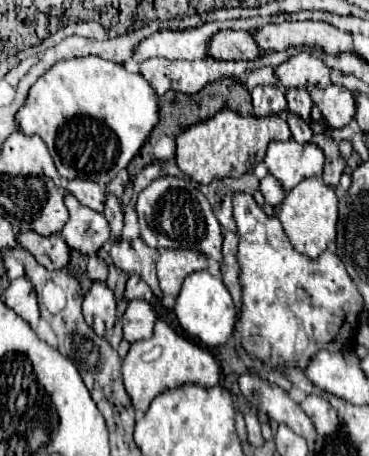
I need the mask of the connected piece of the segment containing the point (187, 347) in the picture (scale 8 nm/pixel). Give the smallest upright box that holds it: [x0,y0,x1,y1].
[123,320,221,412]

